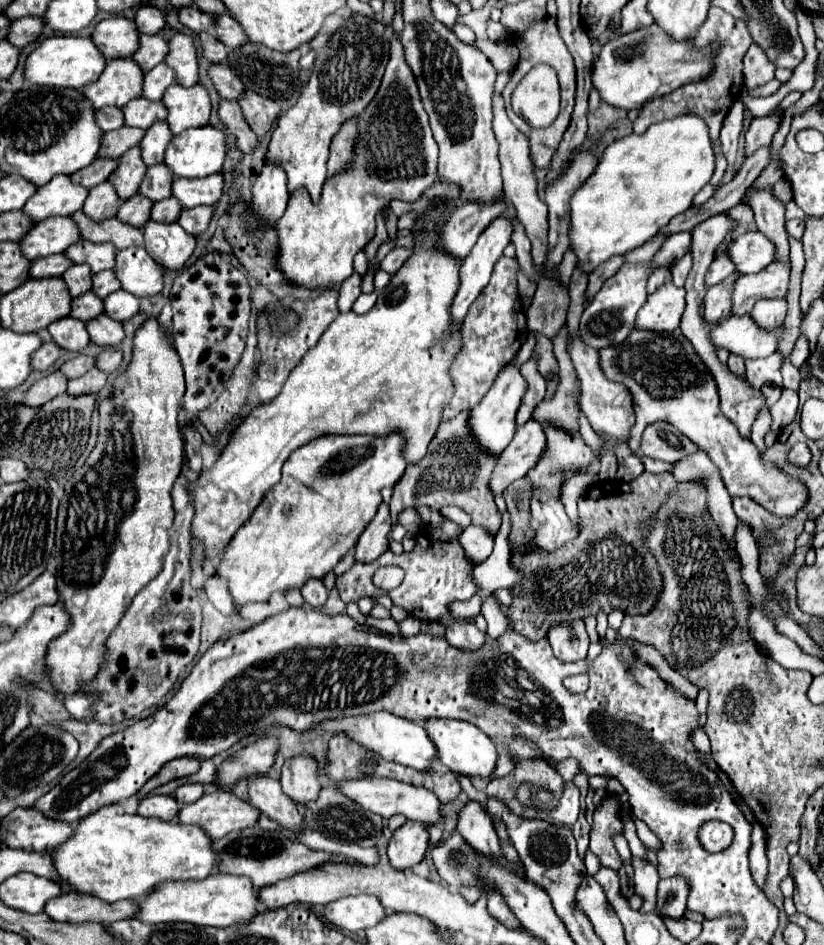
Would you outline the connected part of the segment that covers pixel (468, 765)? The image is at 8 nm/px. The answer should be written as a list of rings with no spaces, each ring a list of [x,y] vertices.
[[[426,719],[424,729],[428,737],[432,737],[432,743],[438,749],[438,759],[454,773],[468,775],[468,777],[488,777],[494,767],[496,767],[496,745],[492,739],[480,731],[476,725],[466,723],[466,721],[456,721],[456,719]]]

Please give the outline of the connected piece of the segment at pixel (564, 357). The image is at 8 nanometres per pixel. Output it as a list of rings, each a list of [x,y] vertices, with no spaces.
[[[564,327],[556,335],[554,355],[560,365],[560,387],[552,399],[540,401],[534,409],[534,419],[540,423],[556,423],[556,427],[564,427],[566,431],[578,431],[578,397],[580,383],[576,379],[576,371],[572,367],[570,355],[566,353],[566,333]]]

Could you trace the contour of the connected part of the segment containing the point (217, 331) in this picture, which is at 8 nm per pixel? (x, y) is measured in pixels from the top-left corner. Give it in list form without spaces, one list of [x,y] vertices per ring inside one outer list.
[[[212,253],[198,259],[198,263],[194,263],[188,271],[180,273],[174,279],[174,285],[170,291],[170,305],[174,311],[174,347],[186,375],[184,407],[188,415],[194,417],[198,411],[206,409],[210,403],[214,403],[220,397],[220,393],[226,389],[226,383],[232,375],[234,365],[240,361],[240,355],[246,345],[246,335],[248,335],[250,285],[242,271],[230,265],[222,255]]]

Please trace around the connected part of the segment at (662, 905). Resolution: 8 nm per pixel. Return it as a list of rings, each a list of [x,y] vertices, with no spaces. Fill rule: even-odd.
[[[670,877],[662,879],[658,883],[656,893],[656,909],[662,917],[680,919],[686,911],[686,899],[688,899],[688,883],[682,877]]]

